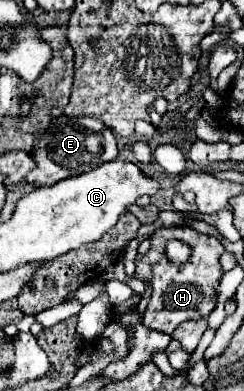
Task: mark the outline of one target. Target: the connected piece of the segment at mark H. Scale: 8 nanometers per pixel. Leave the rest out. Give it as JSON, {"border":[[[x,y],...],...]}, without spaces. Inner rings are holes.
{"border":[[[171,227],[171,229],[159,229],[151,237],[151,249],[145,255],[137,255],[137,277],[149,279],[153,293],[149,299],[149,305],[145,309],[143,325],[161,331],[161,333],[173,333],[175,327],[189,319],[207,317],[211,309],[215,307],[215,293],[221,281],[221,265],[219,257],[223,253],[221,241],[217,237],[199,233],[191,227]],[[169,239],[179,239],[191,247],[191,257],[185,265],[175,265],[165,255],[165,243]]]}

